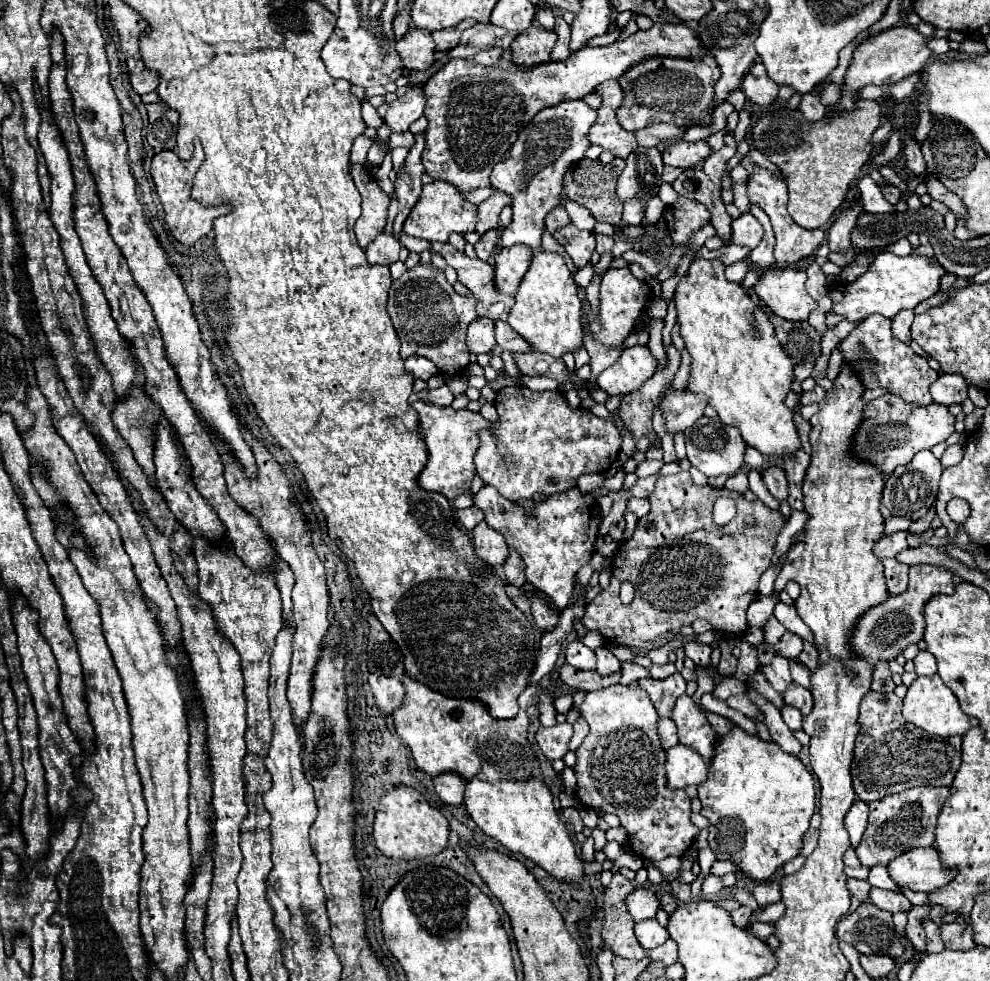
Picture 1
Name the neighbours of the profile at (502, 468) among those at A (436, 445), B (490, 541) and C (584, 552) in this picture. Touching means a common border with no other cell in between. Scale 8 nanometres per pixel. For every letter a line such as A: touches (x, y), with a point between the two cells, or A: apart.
A: touches (478, 447)
B: apart
C: touches (499, 492)

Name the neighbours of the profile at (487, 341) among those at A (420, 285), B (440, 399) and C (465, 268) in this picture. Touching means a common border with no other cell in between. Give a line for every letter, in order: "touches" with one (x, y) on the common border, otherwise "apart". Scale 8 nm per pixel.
A: touches (466, 336)
B: apart
C: touches (486, 317)

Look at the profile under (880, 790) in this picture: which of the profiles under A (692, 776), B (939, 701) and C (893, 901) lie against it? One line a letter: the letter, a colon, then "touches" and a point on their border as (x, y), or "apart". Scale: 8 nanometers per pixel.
A: apart
B: touches (922, 727)
C: apart

